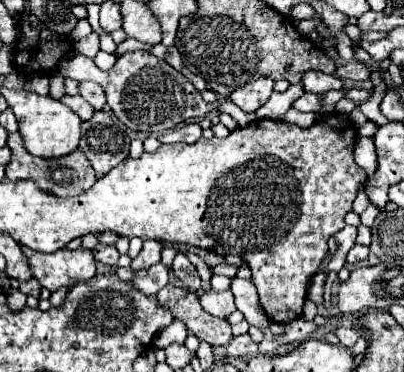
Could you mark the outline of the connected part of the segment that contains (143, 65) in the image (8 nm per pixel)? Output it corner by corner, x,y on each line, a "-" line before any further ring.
136,50
136,52
126,52
116,58
116,64
112,70
100,70
94,60
86,58
81,54
72,54
61,60
58,66
59,73
65,78
82,81
98,82
102,90
106,92
108,106
116,114
116,118
138,132
166,132
176,128
178,124
190,120
190,118
200,118
206,116
210,110
217,109
232,116
240,127
245,127
256,121
256,114
244,113
238,106
230,100
223,100
216,103
206,104
200,96
200,92
190,84
188,78
184,78
178,70
174,70
170,64
164,60
152,56
146,50

